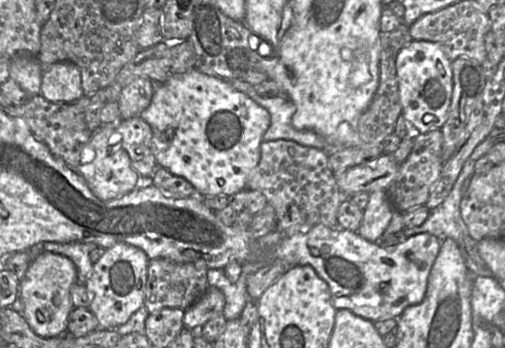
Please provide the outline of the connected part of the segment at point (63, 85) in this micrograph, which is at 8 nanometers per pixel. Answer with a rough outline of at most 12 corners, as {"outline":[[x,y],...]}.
{"outline":[[72,62],[44,68],[40,95],[54,103],[83,96]]}

